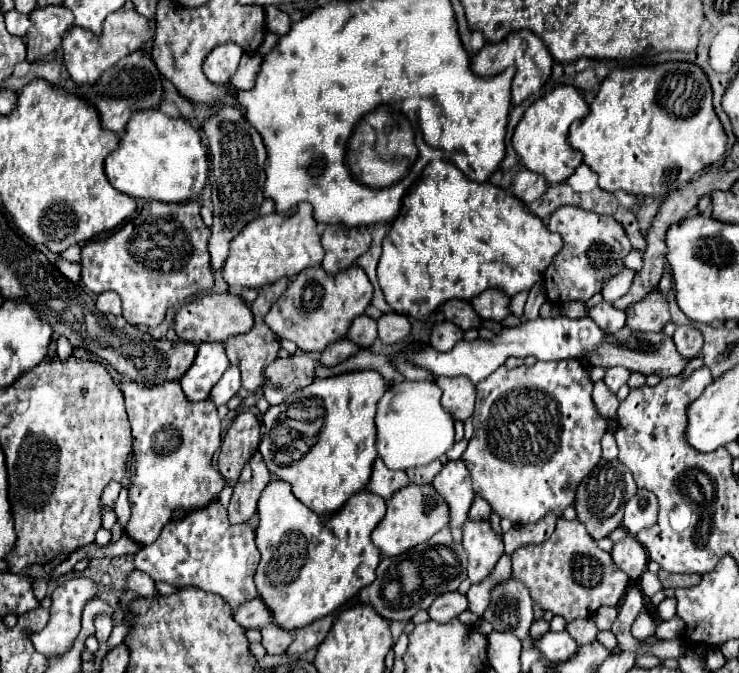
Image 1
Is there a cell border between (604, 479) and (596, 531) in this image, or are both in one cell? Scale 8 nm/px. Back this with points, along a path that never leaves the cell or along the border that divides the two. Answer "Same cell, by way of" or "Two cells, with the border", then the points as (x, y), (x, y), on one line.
Same cell, by way of (599, 505)

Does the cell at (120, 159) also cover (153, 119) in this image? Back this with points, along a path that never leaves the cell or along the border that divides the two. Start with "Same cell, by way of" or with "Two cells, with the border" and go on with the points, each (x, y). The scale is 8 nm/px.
Same cell, by way of (130, 159)

